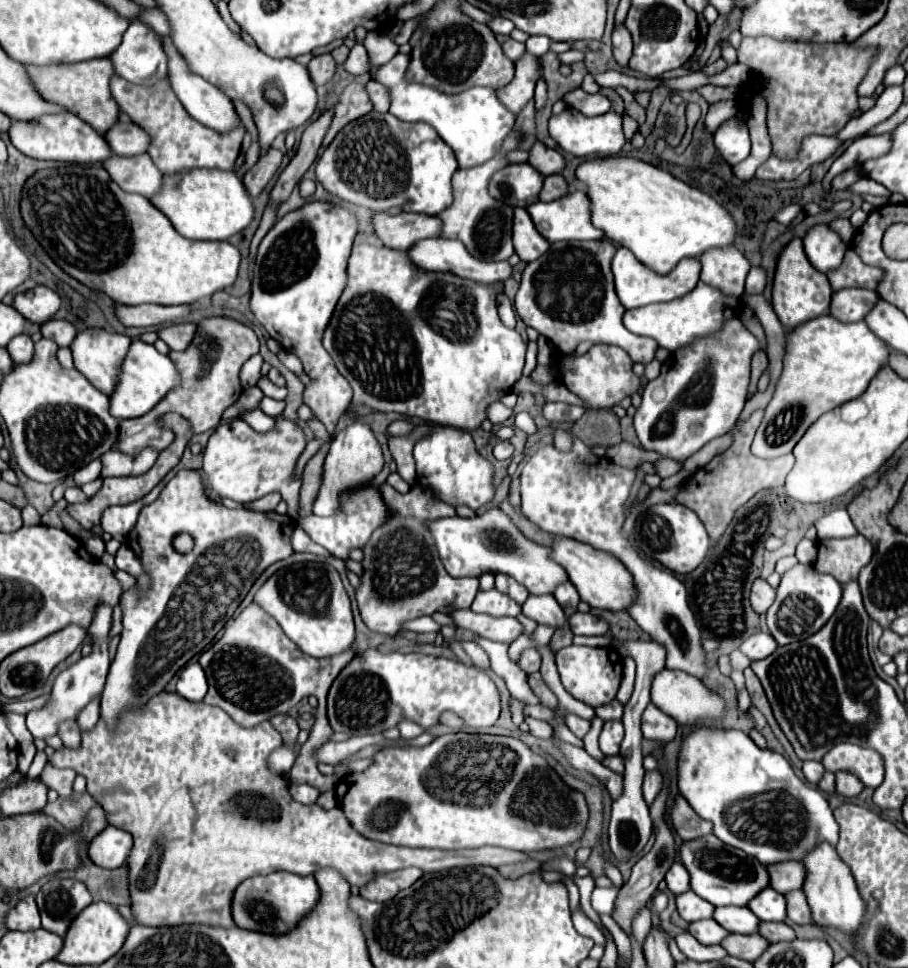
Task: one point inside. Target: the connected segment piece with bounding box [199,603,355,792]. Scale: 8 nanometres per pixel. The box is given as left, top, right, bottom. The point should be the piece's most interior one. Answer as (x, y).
(255, 671)

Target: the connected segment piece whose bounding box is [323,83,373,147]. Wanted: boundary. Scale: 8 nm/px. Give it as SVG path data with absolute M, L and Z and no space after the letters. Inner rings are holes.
M359 83L347 85L343 89L343 93L339 95L335 107L333 107L335 115L333 115L333 121L331 121L329 129L327 129L327 135L323 139L323 147L327 147L333 141L335 133L341 131L347 123L351 123L357 117L363 117L371 109L373 109L373 105L371 105L371 99L369 99L365 87L359 85Z

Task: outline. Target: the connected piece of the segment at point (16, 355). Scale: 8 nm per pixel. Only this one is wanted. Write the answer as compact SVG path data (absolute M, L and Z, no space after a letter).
M25 333L13 337L5 349L9 351L13 363L29 363L29 359L33 357L33 341Z

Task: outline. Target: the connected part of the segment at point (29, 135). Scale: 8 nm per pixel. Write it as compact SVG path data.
M53 113L41 115L33 121L15 121L9 129L9 139L21 153L33 159L51 159L65 163L101 163L111 155L111 149L103 135L73 113Z

